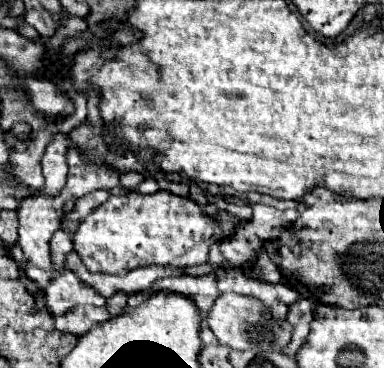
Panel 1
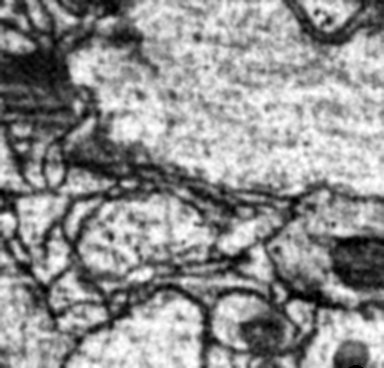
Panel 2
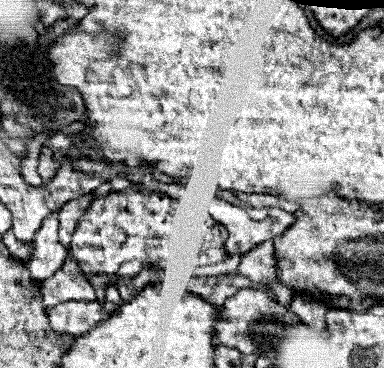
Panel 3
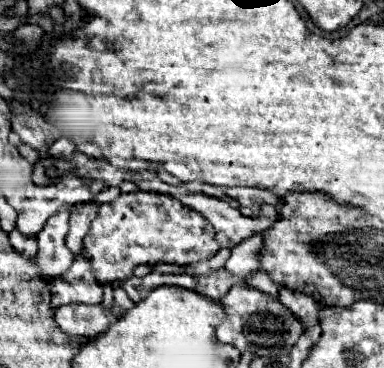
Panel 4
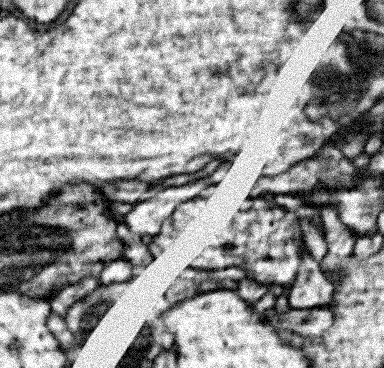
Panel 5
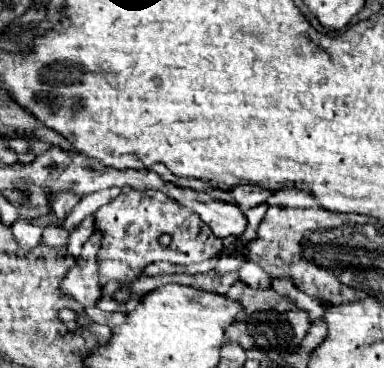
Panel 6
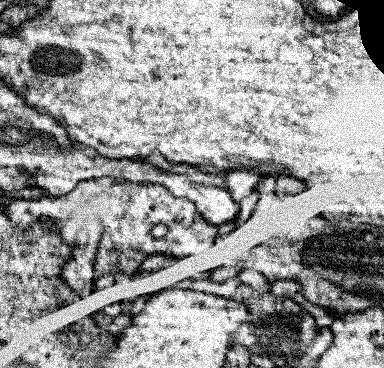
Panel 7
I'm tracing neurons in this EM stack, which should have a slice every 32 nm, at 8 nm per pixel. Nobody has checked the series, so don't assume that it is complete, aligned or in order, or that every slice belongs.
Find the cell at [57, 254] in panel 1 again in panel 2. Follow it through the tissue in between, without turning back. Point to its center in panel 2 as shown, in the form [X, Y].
[58, 249]

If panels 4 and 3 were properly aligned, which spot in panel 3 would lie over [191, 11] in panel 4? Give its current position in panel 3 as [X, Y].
[180, 8]

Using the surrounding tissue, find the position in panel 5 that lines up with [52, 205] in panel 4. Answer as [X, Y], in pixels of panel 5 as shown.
[341, 212]

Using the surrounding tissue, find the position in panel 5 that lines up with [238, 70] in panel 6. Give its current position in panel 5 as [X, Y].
[138, 65]

